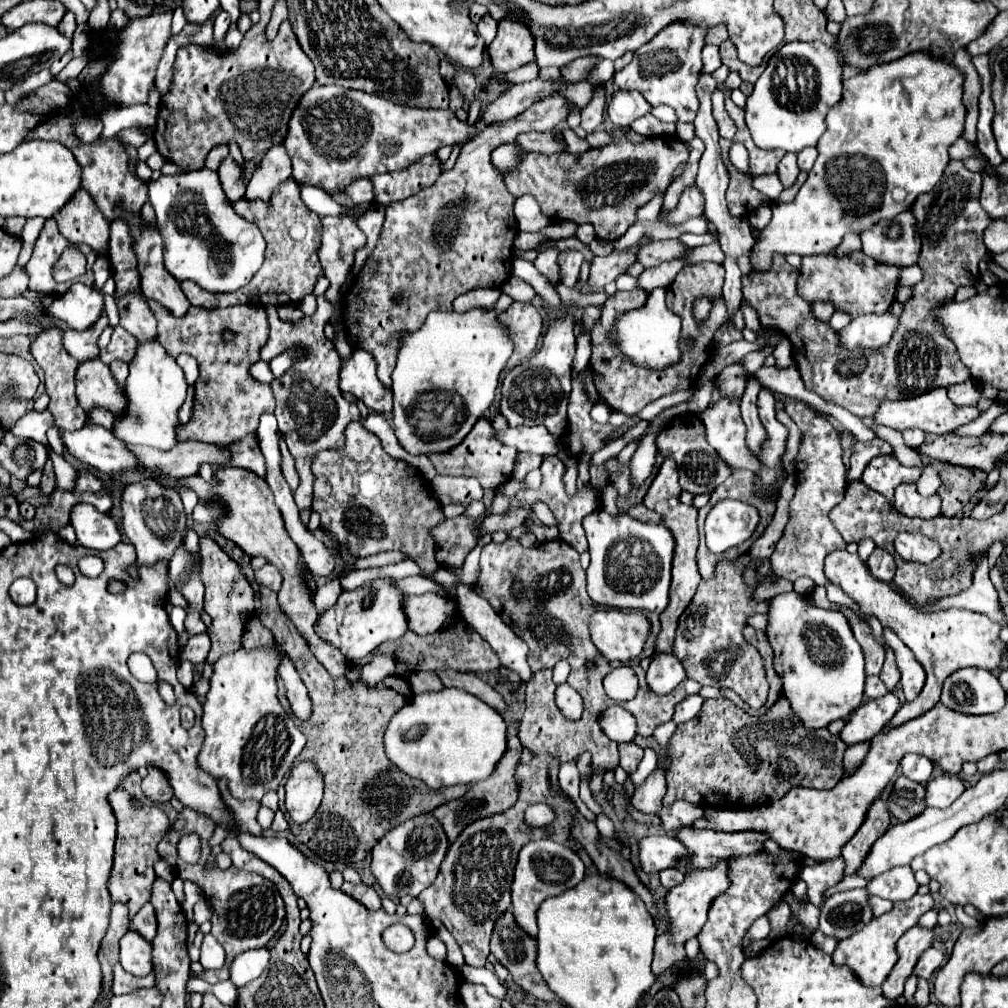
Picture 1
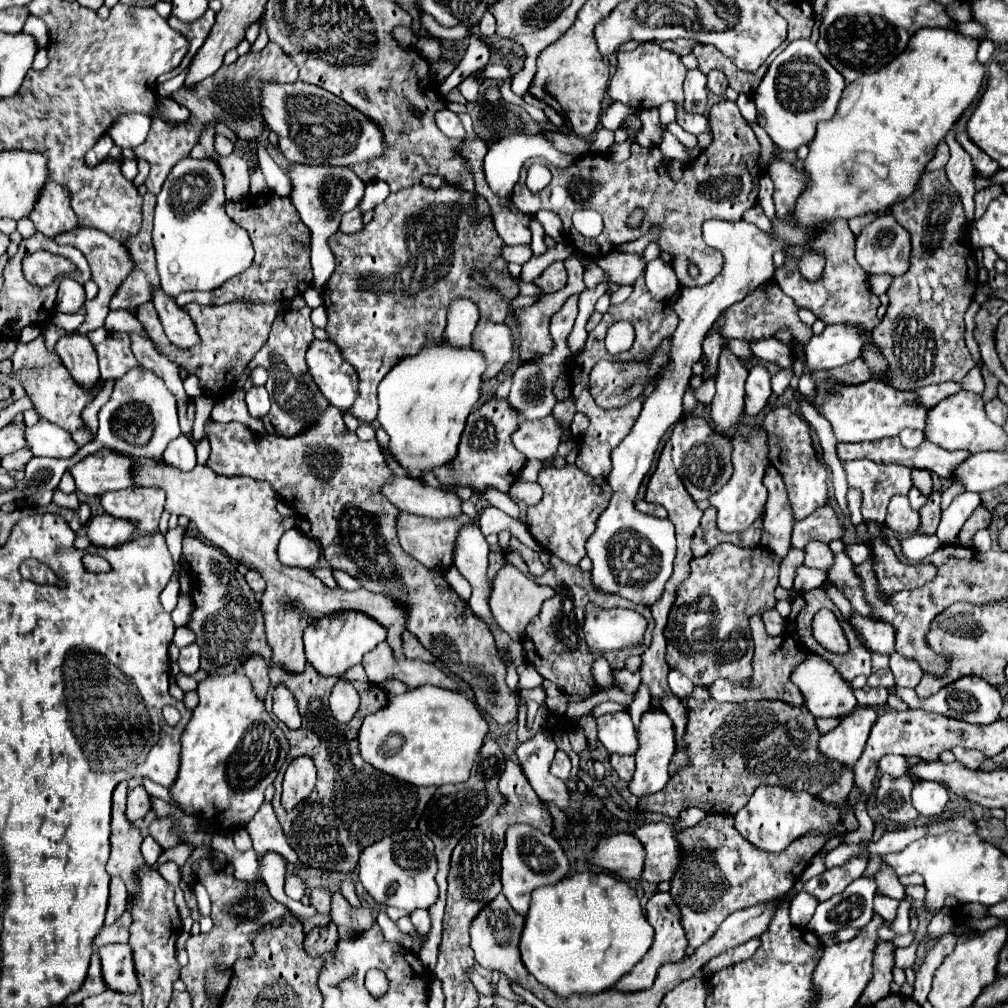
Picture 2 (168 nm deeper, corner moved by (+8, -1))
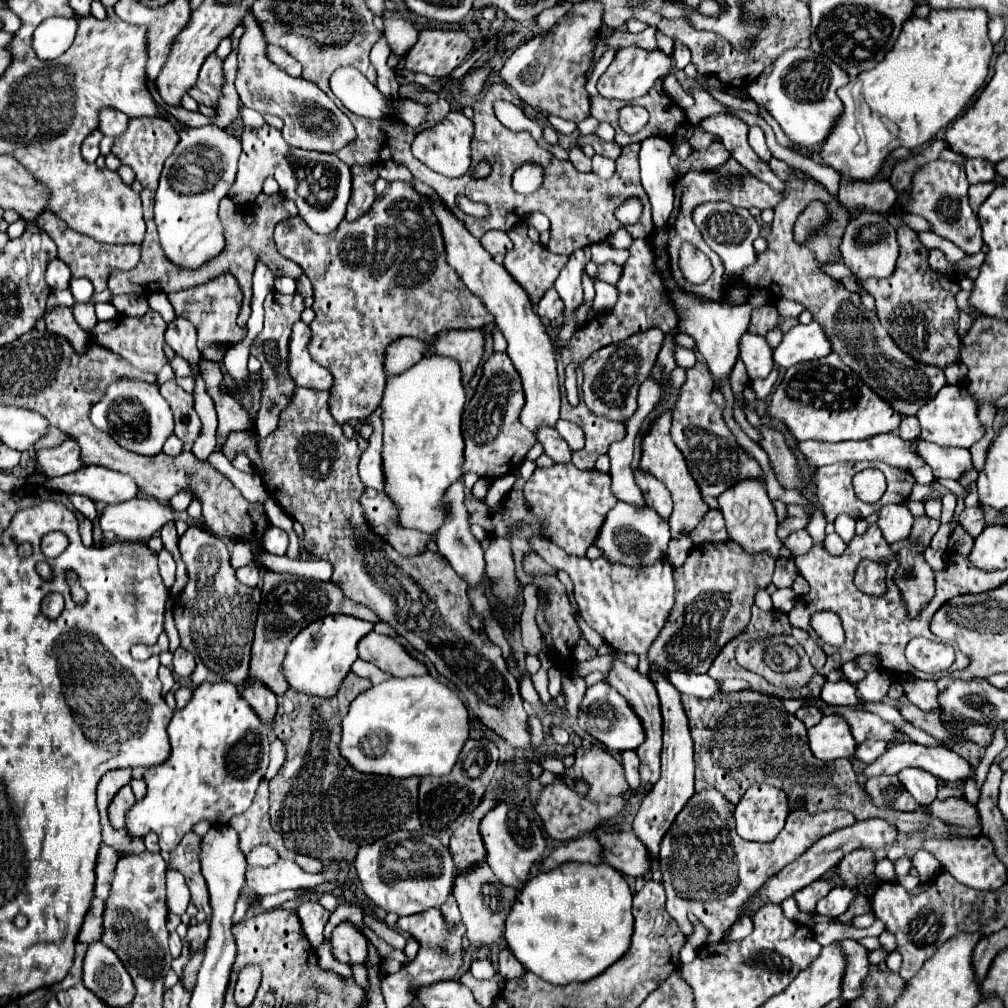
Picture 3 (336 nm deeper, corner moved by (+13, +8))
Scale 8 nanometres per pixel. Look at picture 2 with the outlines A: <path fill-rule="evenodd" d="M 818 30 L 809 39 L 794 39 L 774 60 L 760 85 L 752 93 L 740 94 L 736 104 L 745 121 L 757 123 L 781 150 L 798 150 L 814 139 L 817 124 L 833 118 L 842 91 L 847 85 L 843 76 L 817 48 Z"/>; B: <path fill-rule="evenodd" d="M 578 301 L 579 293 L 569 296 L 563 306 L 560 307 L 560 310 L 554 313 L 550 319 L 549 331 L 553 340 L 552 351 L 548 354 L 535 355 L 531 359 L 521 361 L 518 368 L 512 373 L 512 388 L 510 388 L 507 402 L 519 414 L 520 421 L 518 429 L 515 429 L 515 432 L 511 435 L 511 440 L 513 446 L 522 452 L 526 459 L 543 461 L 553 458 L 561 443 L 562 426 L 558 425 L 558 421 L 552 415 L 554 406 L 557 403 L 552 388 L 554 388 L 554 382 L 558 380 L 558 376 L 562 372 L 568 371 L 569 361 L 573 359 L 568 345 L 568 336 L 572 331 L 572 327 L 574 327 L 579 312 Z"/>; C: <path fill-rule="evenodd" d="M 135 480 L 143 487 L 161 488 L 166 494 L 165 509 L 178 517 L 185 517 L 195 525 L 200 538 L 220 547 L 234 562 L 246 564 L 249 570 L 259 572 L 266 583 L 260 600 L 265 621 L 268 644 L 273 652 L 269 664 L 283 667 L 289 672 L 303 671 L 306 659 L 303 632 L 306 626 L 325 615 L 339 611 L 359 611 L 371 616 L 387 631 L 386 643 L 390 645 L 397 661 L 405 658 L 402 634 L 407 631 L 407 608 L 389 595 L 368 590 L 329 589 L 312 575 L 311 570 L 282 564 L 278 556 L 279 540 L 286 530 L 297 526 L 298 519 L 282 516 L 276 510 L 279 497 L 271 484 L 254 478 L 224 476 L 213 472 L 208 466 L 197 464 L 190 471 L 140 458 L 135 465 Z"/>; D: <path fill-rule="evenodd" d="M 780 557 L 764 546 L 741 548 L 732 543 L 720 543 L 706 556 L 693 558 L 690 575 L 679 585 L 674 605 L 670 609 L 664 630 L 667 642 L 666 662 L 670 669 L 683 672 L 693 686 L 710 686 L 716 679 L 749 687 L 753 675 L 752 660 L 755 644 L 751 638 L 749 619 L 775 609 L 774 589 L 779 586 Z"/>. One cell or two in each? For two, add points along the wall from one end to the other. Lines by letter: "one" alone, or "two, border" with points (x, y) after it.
A: two, border (751, 95), (750, 97), (756, 110), (757, 122)
B: two, border (551, 415), (539, 419), (520, 420)
C: one
D: one

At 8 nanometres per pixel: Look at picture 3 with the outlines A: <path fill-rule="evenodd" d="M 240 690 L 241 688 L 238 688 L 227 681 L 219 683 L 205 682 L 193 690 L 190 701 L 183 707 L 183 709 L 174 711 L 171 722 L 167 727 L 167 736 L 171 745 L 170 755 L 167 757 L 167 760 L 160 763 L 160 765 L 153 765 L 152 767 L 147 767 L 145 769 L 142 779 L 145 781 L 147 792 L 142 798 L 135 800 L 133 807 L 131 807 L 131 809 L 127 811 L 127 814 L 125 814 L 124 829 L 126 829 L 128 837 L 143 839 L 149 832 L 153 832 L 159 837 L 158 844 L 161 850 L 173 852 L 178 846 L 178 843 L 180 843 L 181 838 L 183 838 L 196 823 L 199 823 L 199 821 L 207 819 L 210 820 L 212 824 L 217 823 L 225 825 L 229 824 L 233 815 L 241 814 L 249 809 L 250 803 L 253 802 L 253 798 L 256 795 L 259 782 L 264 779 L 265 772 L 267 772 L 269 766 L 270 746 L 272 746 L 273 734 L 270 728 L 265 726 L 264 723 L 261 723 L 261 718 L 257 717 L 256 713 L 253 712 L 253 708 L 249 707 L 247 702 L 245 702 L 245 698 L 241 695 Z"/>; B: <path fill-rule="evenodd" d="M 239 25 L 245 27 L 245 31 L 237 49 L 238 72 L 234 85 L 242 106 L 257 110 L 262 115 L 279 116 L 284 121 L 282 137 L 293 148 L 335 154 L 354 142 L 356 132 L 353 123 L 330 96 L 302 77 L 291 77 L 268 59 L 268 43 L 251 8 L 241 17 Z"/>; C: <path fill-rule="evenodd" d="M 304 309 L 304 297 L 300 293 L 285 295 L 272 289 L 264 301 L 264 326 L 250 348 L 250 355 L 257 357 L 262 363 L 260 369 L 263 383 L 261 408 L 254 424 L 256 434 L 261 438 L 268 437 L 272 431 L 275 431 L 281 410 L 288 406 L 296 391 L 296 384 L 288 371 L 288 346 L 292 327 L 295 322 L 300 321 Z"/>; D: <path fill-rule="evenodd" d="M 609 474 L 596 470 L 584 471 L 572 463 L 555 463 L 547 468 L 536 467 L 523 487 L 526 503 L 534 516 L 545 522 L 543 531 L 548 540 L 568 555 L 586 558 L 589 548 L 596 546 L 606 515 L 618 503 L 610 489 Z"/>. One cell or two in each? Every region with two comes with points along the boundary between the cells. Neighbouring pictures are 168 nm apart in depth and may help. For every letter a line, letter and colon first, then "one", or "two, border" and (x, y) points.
A: one
B: one
C: one
D: one

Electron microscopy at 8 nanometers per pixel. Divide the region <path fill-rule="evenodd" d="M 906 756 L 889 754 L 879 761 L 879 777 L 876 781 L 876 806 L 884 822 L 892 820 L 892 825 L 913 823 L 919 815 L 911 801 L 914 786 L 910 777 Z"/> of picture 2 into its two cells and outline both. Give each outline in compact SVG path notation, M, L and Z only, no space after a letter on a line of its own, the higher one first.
M889 754L882 757L879 761L879 773L887 774L892 777L909 775L911 763L908 763L906 756Z
M881 773L877 777L874 796L884 822L892 820L892 822L896 822L892 825L903 825L913 823L919 815L911 801L914 782L910 775L892 777Z

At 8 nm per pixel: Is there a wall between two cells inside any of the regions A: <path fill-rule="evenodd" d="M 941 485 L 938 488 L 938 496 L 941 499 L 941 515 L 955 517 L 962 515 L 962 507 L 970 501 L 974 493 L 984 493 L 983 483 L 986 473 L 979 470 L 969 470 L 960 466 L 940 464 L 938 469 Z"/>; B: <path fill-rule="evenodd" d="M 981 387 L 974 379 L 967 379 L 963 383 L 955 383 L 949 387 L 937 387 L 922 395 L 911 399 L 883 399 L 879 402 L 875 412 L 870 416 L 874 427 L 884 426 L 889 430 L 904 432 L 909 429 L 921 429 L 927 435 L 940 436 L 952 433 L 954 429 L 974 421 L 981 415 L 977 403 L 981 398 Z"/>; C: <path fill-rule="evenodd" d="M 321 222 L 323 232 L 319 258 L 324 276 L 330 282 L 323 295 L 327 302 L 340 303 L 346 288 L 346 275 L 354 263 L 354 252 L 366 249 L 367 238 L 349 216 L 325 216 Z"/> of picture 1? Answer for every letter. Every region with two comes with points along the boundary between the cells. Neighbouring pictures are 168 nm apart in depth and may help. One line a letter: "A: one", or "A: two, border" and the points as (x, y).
A: one
B: two, border (946, 388), (947, 397), (955, 404), (959, 406), (976, 406)
C: one

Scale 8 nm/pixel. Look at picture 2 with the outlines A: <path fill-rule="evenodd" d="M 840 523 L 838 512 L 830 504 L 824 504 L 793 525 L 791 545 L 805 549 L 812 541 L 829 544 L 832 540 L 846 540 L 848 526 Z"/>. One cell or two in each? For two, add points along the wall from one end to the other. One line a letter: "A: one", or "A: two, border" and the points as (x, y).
A: one

